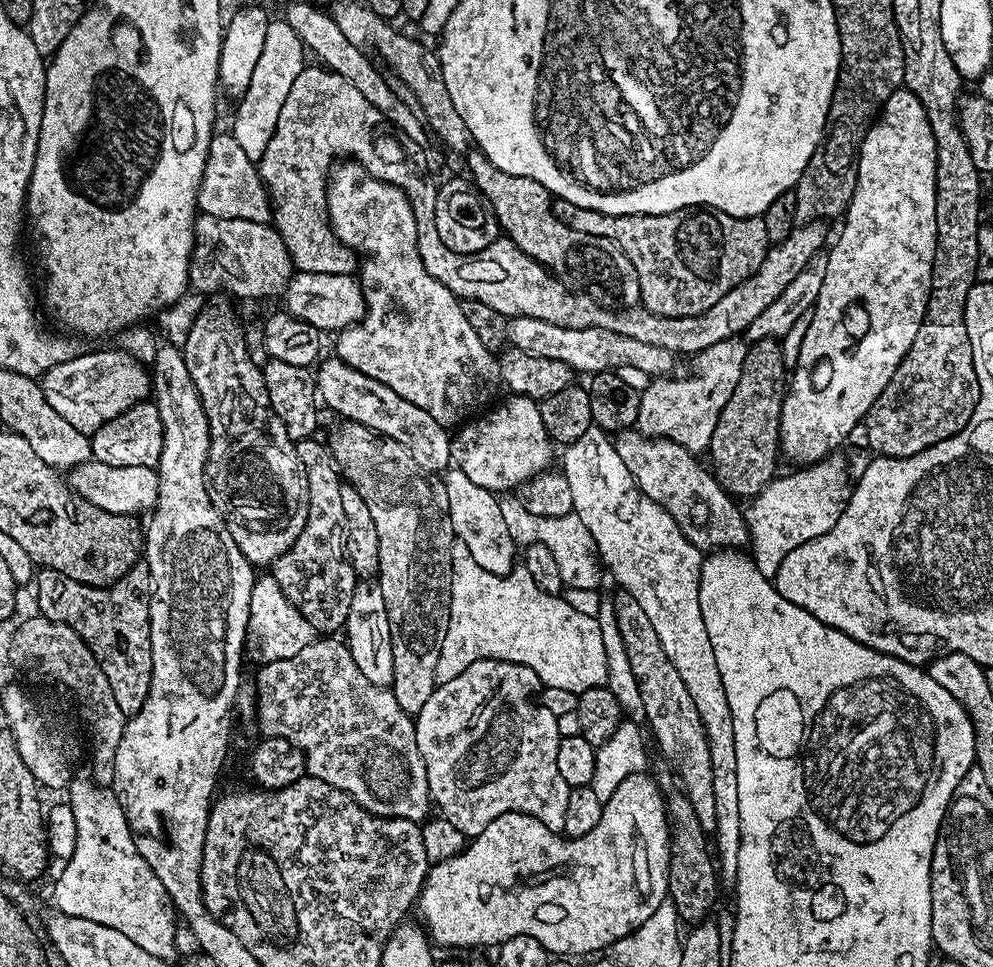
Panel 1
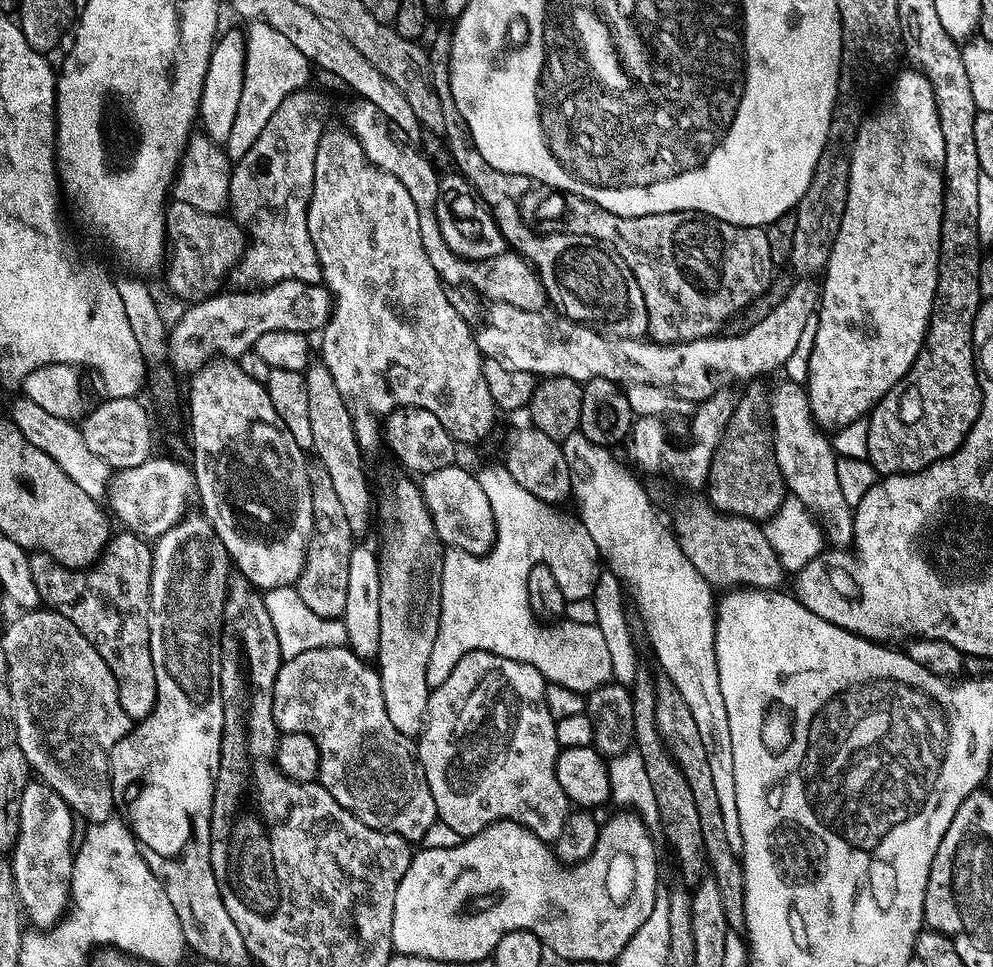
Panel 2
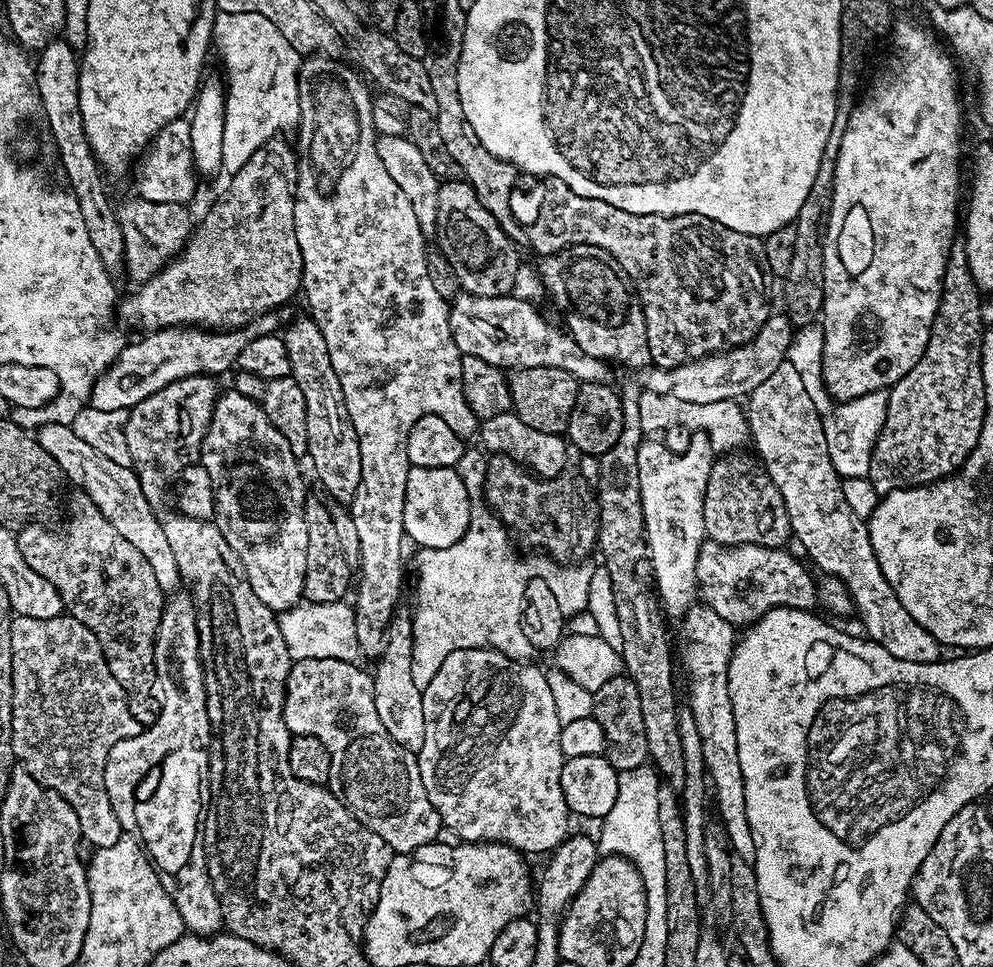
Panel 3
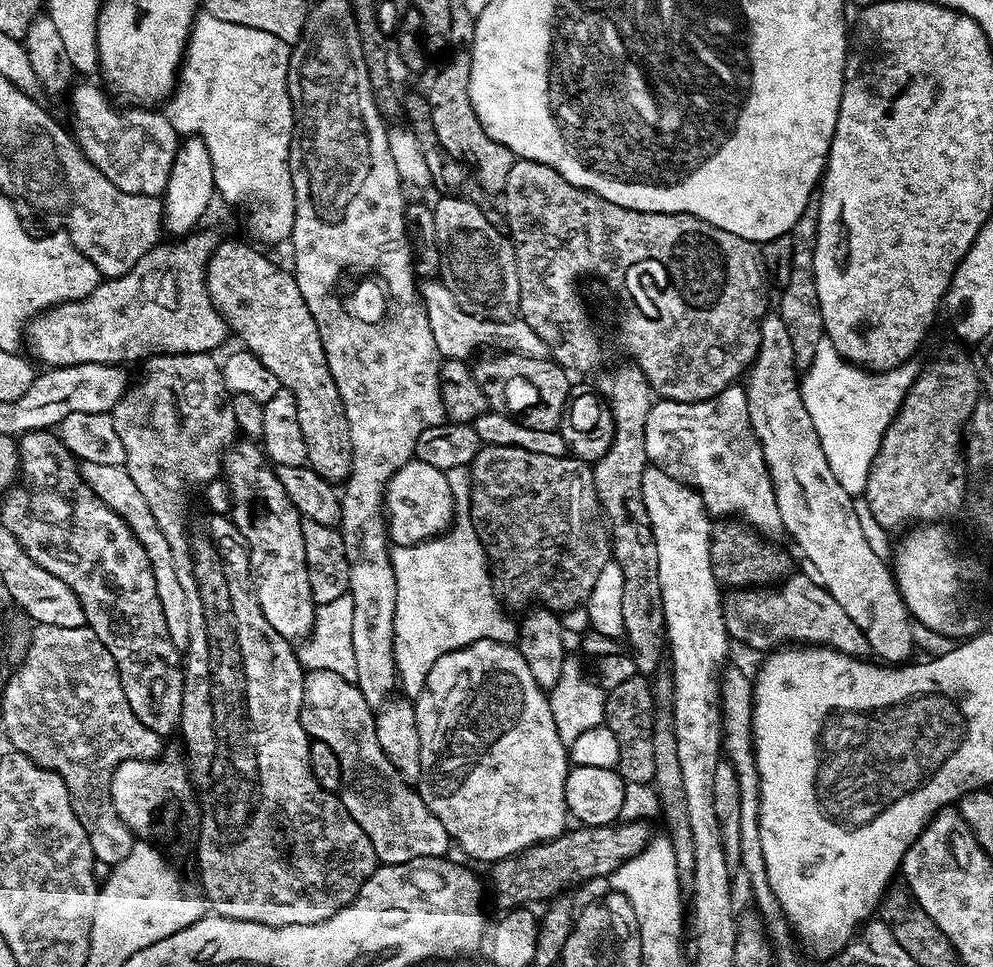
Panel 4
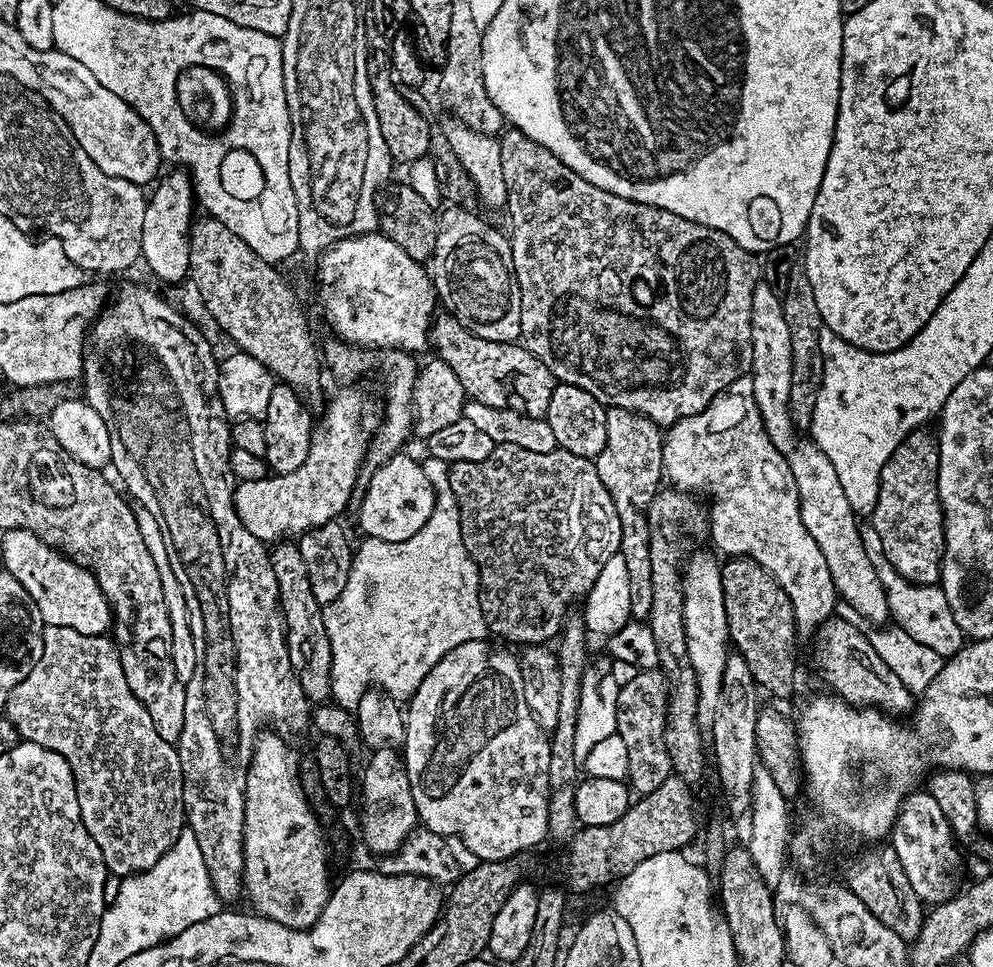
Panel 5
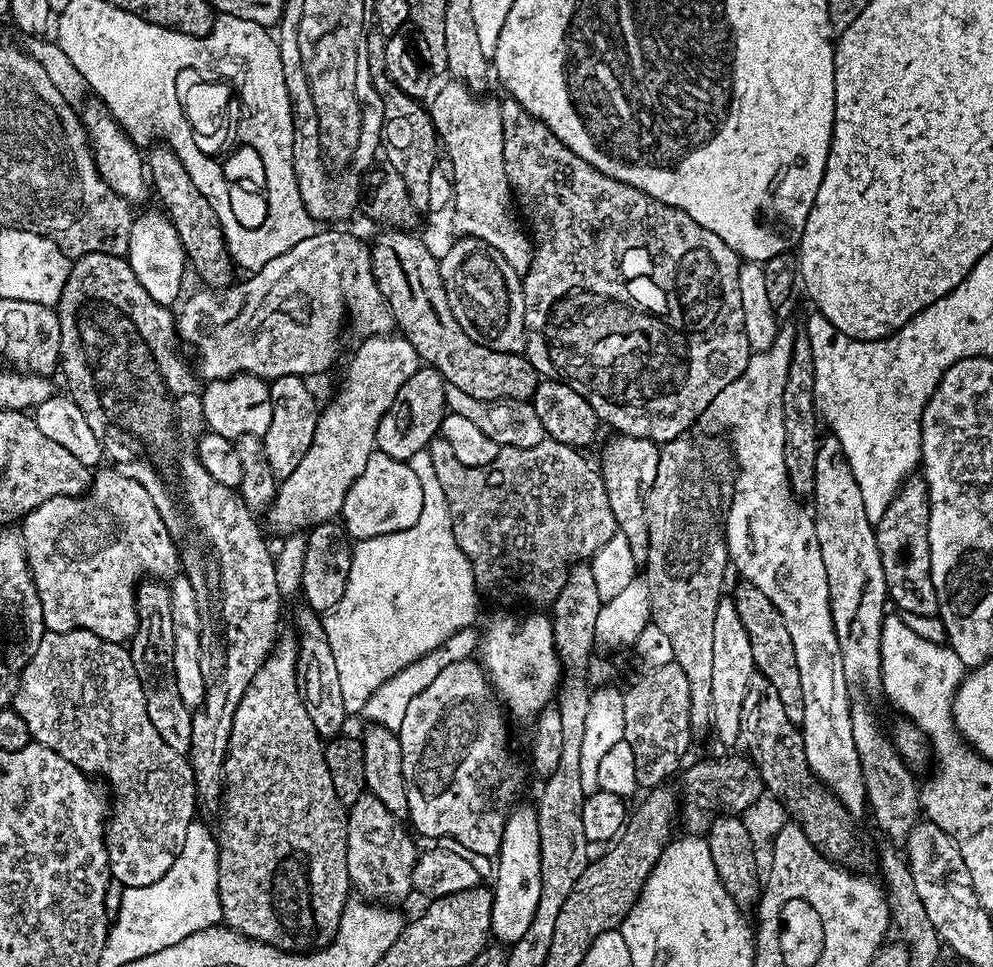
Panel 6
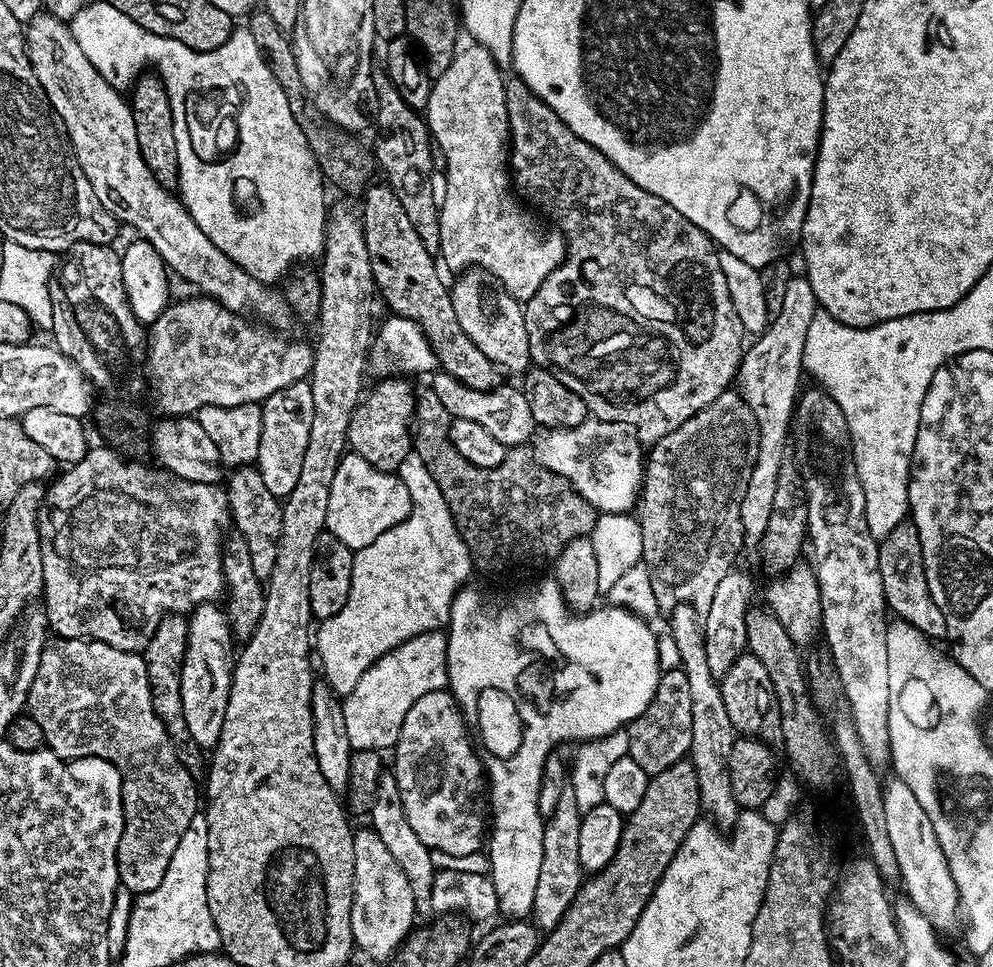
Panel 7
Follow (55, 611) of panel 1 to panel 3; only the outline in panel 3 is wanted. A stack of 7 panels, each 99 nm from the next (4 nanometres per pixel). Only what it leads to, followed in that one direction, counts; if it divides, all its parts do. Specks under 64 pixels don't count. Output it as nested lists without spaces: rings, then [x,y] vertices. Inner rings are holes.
[[[79,490],[73,493],[68,500],[68,512],[72,515],[72,521],[65,526],[64,532],[51,532],[50,529],[36,524],[40,522],[25,523],[16,532],[18,550],[22,550],[22,558],[26,558],[30,570],[46,578],[46,582],[50,582],[50,586],[58,590],[64,603],[64,612],[85,624],[94,634],[94,638],[98,638],[106,662],[126,694],[130,714],[134,714],[141,726],[147,726],[155,722],[160,713],[154,642],[158,622],[164,613],[166,594],[158,586],[158,578],[154,578],[154,570],[150,570],[150,562],[142,558],[142,553],[133,544],[126,542],[126,538],[122,538],[122,534],[118,534],[118,530],[114,530],[110,522],[106,522],[102,510],[94,506],[87,494]]]

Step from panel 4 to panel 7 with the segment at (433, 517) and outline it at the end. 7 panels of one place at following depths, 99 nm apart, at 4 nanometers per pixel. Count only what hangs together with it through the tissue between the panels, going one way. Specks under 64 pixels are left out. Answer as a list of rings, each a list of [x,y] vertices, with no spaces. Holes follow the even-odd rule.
[[[346,454],[340,459],[334,482],[330,486],[326,528],[334,538],[346,542],[348,548],[365,548],[370,546],[370,542],[374,542],[374,538],[402,523],[411,509],[410,490],[406,490],[399,475],[378,470],[361,456]]]

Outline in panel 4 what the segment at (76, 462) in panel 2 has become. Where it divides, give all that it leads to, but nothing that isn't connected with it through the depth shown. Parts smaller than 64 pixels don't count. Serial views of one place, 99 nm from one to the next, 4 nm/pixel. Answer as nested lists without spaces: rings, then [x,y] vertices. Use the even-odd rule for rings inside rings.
[[[83,461],[79,465],[82,478],[87,482],[92,490],[124,519],[126,526],[142,542],[146,550],[146,558],[150,558],[152,569],[154,570],[154,582],[158,586],[158,602],[162,602],[162,614],[166,614],[166,630],[170,630],[170,638],[174,642],[176,651],[184,654],[190,646],[190,613],[186,608],[185,591],[178,582],[177,571],[174,570],[174,559],[170,552],[170,545],[166,542],[166,537],[162,534],[161,527],[158,526],[157,519],[154,518],[153,511],[146,504],[138,487],[134,486],[134,481],[130,478],[128,469],[115,464],[114,466],[102,466],[98,462]]]

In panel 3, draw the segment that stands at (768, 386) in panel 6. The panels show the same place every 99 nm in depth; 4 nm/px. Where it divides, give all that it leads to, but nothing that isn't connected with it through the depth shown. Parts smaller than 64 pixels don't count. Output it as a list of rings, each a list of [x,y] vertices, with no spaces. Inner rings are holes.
[[[647,390],[637,395],[639,426],[643,433],[654,436],[656,432],[664,432],[675,424],[685,424],[691,430],[702,430],[712,443],[712,451],[716,454],[732,454],[750,440],[748,418],[745,409],[737,401],[722,402],[682,402],[682,398],[670,398],[666,394],[657,394]]]

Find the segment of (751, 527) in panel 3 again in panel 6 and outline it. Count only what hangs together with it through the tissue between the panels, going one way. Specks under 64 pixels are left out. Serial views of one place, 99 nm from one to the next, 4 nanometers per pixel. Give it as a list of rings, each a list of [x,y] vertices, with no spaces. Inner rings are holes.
[[[744,582],[734,593],[738,618],[742,618],[742,626],[746,626],[746,634],[750,634],[750,650],[754,650],[756,672],[774,686],[778,699],[782,701],[782,710],[786,710],[786,718],[797,726],[802,722],[802,678],[798,678],[798,666],[794,662],[794,642],[790,642],[790,634],[786,634],[786,626],[782,622],[782,614],[754,585]]]

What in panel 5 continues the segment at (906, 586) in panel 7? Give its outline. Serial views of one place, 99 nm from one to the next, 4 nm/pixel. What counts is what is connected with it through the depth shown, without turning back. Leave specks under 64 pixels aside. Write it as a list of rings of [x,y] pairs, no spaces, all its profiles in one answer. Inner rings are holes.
[[[928,430],[911,432],[903,444],[899,444],[890,454],[886,466],[882,466],[878,502],[874,506],[870,523],[882,540],[882,549],[894,569],[912,584],[939,585],[940,559],[944,553],[944,512],[938,498],[938,446],[937,437]]]

